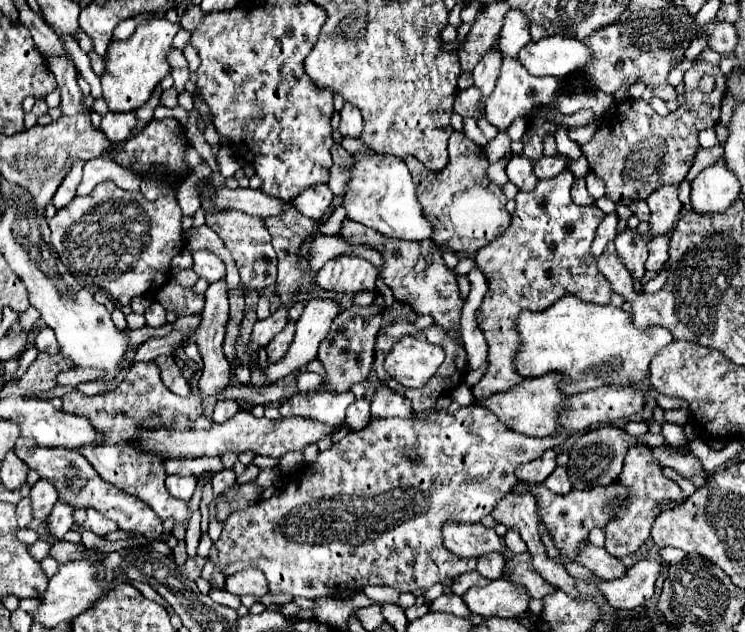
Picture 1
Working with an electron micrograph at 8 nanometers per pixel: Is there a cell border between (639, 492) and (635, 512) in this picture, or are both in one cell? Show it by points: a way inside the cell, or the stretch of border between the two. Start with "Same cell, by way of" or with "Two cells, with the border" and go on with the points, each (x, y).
Same cell, by way of (641, 502)

